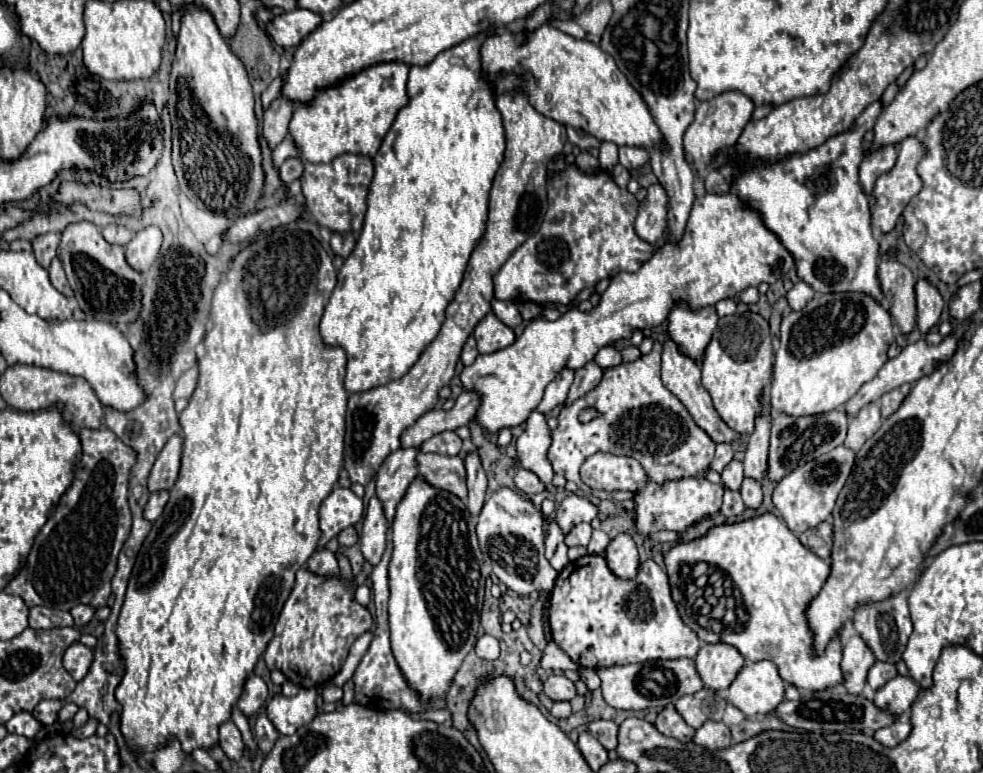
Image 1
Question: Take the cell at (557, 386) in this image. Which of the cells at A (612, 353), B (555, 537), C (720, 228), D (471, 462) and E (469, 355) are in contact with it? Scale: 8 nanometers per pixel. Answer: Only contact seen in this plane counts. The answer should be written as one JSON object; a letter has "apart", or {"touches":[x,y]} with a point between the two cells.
{"A":"apart","B":"apart","C":{"touches":[550,382]},"D":"apart","E":"apart"}

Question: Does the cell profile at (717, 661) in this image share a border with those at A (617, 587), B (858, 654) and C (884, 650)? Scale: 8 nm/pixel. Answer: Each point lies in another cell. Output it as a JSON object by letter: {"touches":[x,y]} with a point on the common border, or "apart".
{"A":{"touches":[697,651]},"B":"apart","C":"apart"}

